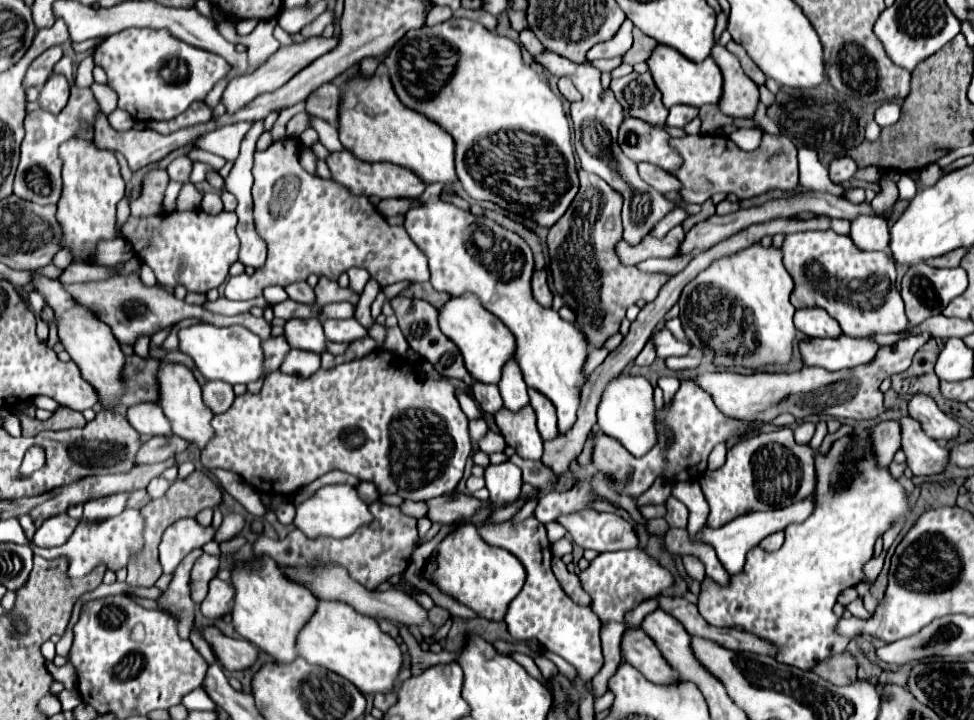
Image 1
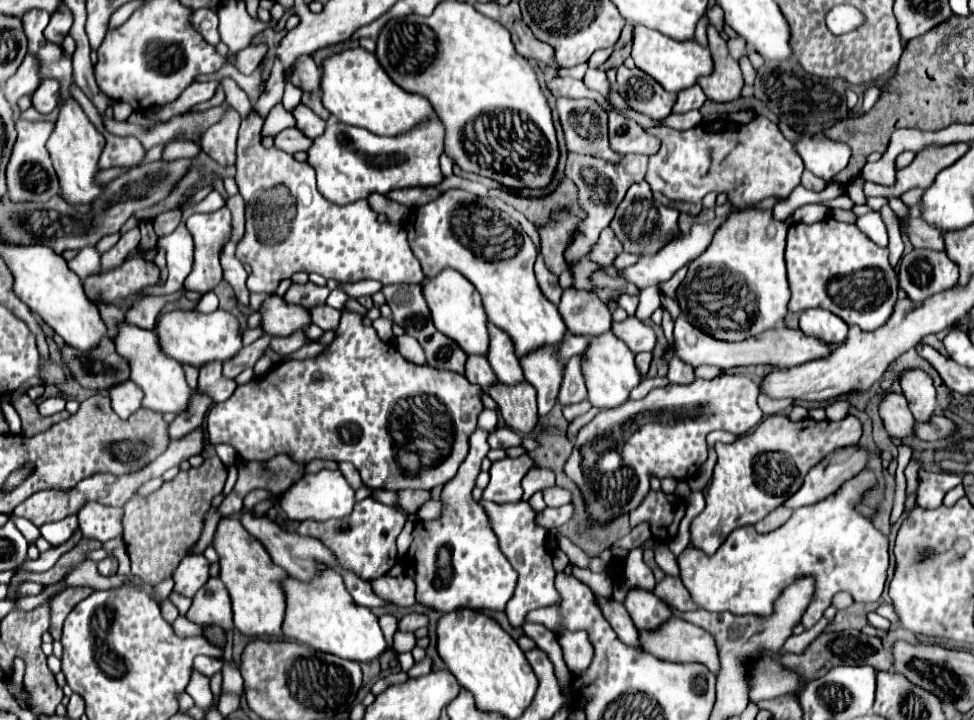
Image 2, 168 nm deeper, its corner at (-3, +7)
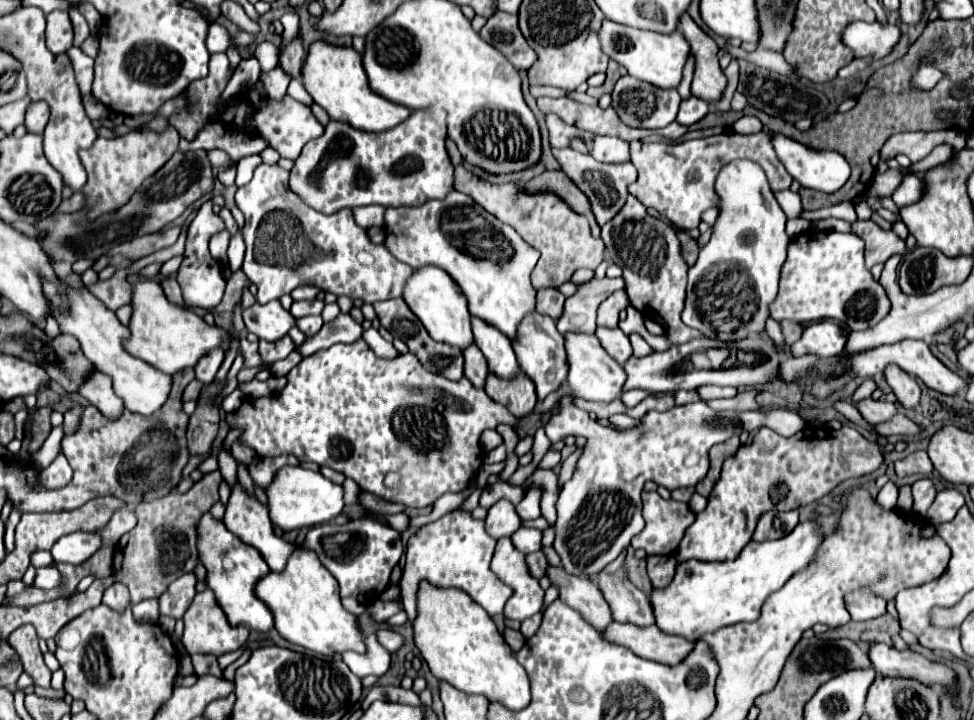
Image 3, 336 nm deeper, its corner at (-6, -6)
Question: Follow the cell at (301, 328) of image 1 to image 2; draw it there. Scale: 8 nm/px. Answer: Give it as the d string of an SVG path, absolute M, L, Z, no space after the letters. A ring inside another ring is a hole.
M271 294L259 308L261 314L261 328L271 336L287 336L295 330L305 330L311 322L309 312L303 306L287 304L281 296Z

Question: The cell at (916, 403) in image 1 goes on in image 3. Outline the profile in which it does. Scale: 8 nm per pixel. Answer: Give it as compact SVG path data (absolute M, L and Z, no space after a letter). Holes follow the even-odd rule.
M888 367L886 369L886 381L888 385L892 387L898 403L904 407L904 409L916 409L920 405L920 385L916 383L914 377L910 377L908 373L900 371L898 367Z

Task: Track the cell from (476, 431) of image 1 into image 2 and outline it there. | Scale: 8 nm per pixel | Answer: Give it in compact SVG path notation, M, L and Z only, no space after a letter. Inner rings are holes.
M477 428L469 444L469 454L459 466L459 472L443 486L443 514L435 520L415 522L413 542L403 562L405 576L415 580L417 602L435 612L451 612L457 608L505 610L515 590L515 570L511 570L511 564L499 550L485 508L471 494L481 472L481 460L489 452L487 432Z

